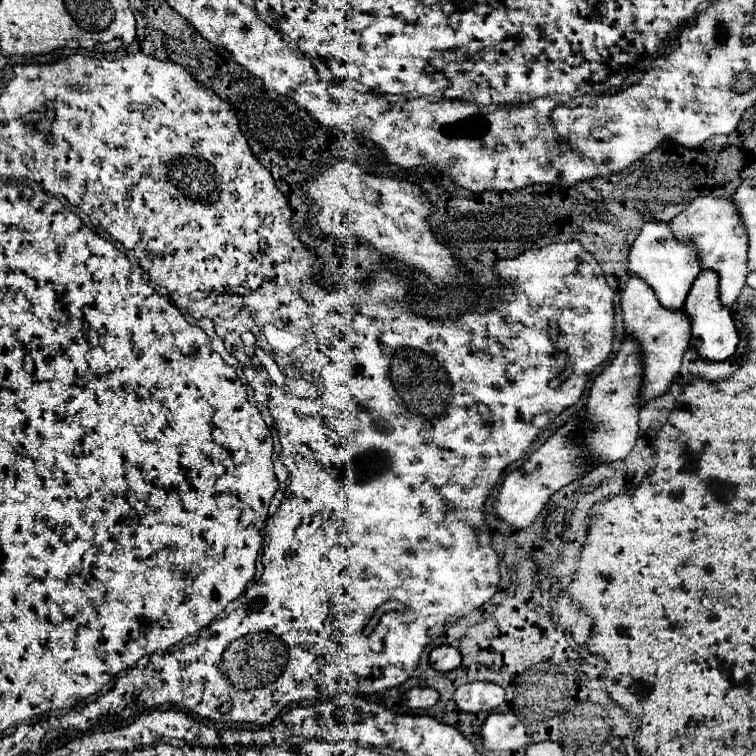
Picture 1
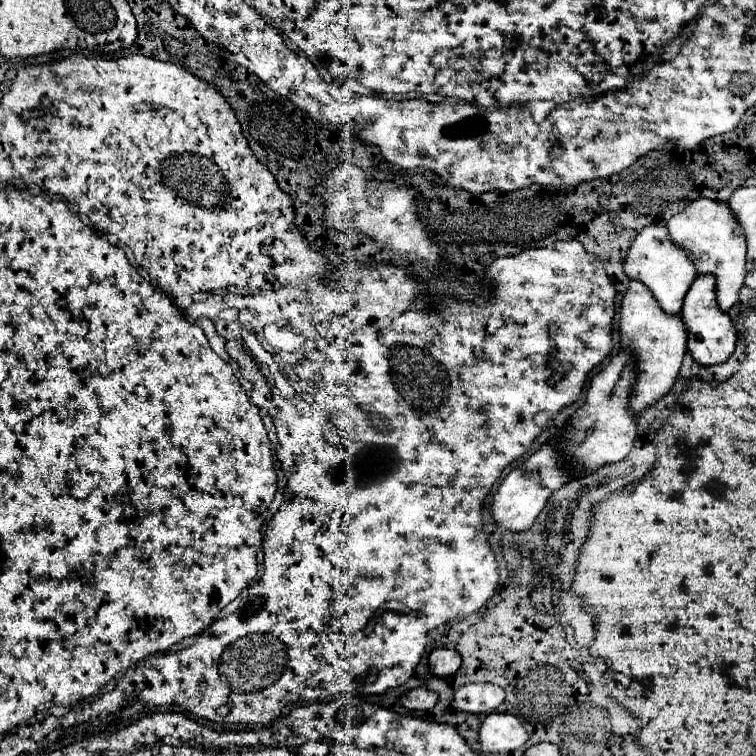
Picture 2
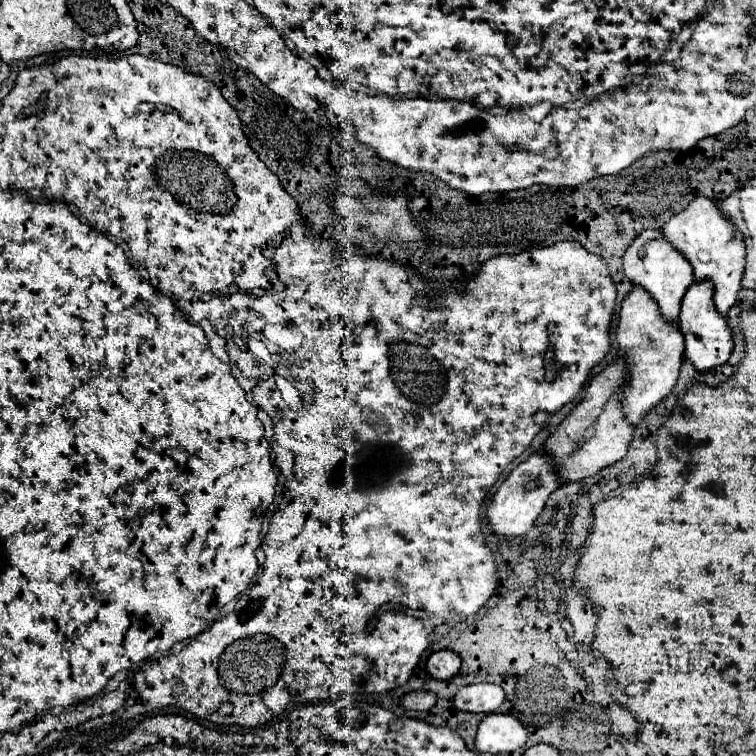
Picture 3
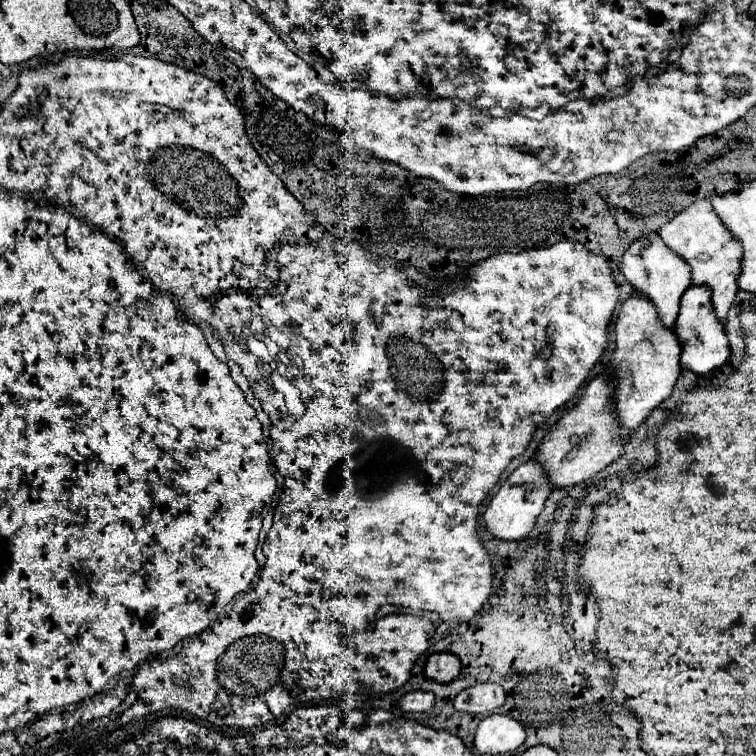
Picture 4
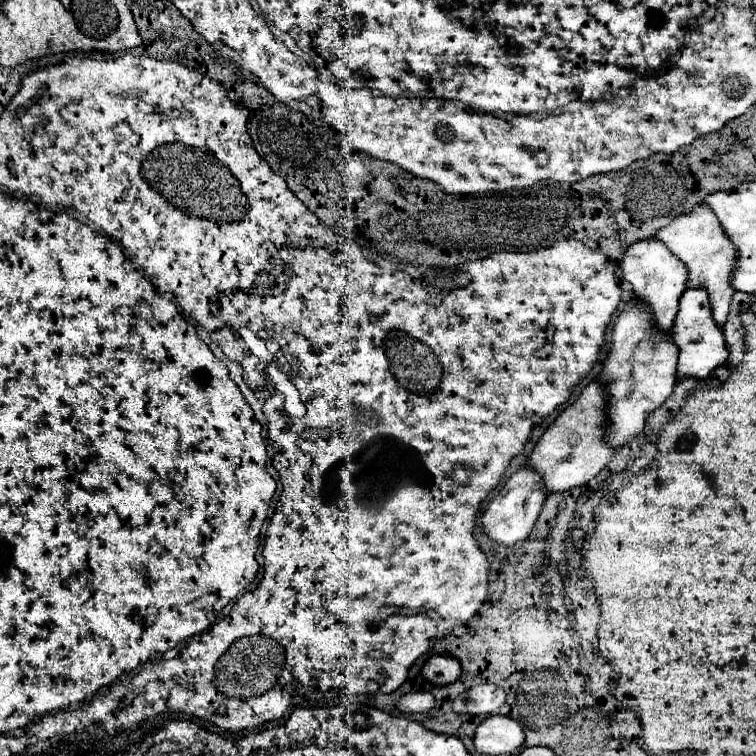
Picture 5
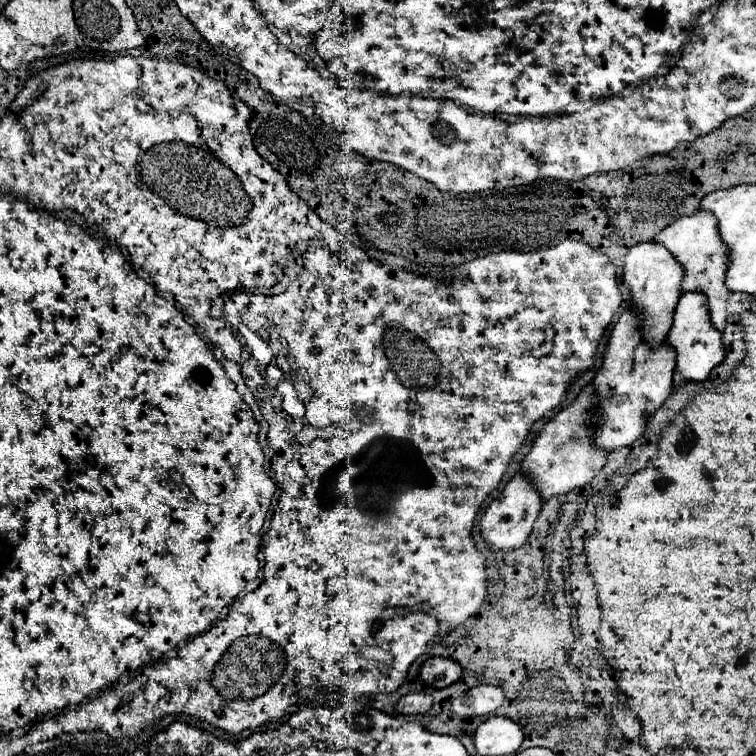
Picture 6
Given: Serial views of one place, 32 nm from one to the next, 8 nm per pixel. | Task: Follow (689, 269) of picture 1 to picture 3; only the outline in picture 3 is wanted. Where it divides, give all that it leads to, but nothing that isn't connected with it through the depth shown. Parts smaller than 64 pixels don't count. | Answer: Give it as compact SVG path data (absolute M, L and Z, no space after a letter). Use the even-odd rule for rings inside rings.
M644 230L626 250L624 254L624 276L644 288L652 300L656 300L660 314L664 316L664 320L674 322L680 314L680 300L686 294L686 290L690 288L690 284L694 282L692 276L692 266L688 264L688 260L684 260L684 256L676 250L672 250L672 246L662 238L660 230Z

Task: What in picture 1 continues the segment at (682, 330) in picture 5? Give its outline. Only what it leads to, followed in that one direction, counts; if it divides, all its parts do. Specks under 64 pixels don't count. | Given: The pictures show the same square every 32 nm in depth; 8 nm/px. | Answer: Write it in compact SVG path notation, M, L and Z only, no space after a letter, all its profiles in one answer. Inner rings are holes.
M712 270L700 272L700 276L694 280L692 290L686 296L684 302L684 314L690 320L692 326L692 338L690 338L690 348L700 354L704 362L724 362L728 360L738 346L738 332L732 322L730 310L726 310L720 300L718 300L718 276Z

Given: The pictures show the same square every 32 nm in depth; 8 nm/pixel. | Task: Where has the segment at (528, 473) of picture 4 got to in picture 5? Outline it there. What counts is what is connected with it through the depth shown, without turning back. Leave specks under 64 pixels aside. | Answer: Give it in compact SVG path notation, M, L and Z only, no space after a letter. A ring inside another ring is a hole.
M522 466L516 474L510 476L510 480L504 484L504 488L500 490L500 494L490 502L490 506L486 508L484 516L482 516L482 528L484 534L494 542L494 544L504 544L504 546L514 546L524 542L530 532L532 526L542 510L544 504L544 488L542 488L542 480L540 476L530 470L528 466Z

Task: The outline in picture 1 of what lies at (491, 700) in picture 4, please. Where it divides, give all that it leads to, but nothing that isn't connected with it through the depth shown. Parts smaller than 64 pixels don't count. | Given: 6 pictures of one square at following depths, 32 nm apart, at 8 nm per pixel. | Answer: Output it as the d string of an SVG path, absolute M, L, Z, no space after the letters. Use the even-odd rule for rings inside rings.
M472 682L456 688L454 702L462 712L492 712L504 702L504 688L492 682Z

